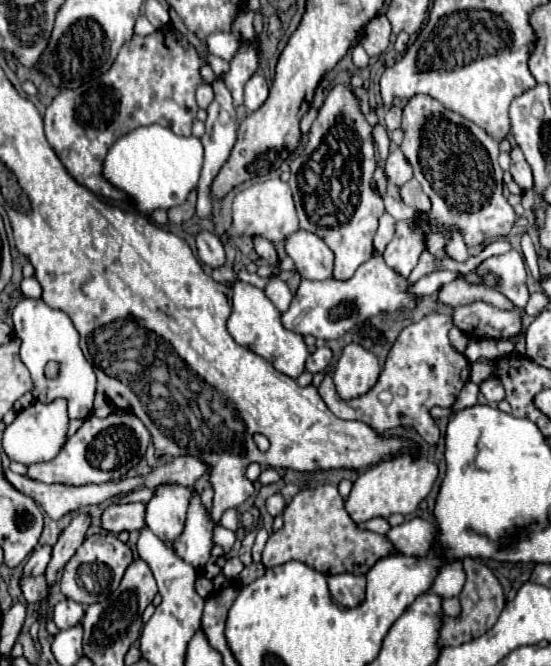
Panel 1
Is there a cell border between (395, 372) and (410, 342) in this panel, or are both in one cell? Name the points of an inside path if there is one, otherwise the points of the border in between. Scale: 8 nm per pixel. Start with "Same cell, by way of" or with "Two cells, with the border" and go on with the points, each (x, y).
Same cell, by way of (396, 356)

